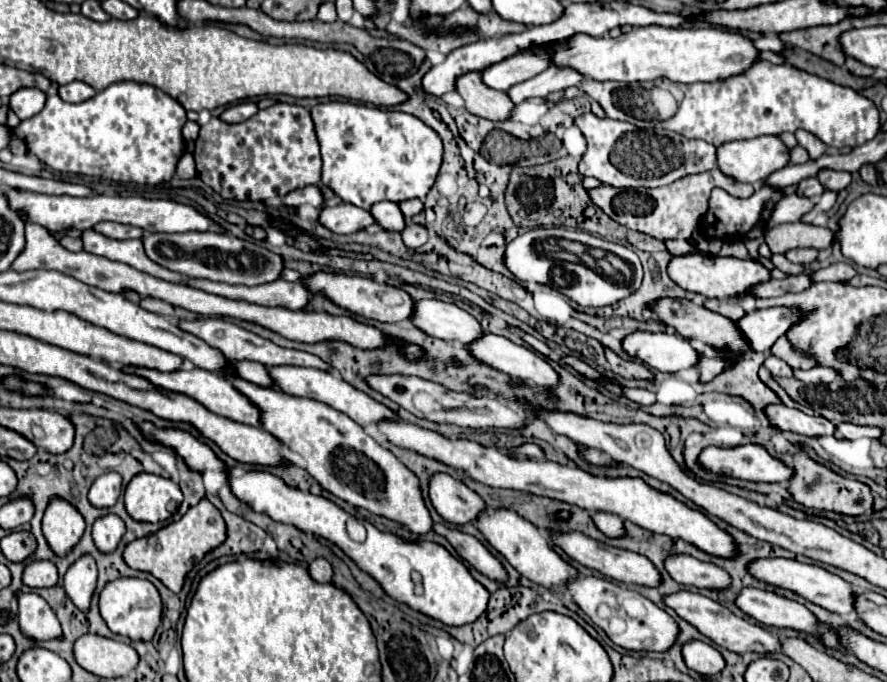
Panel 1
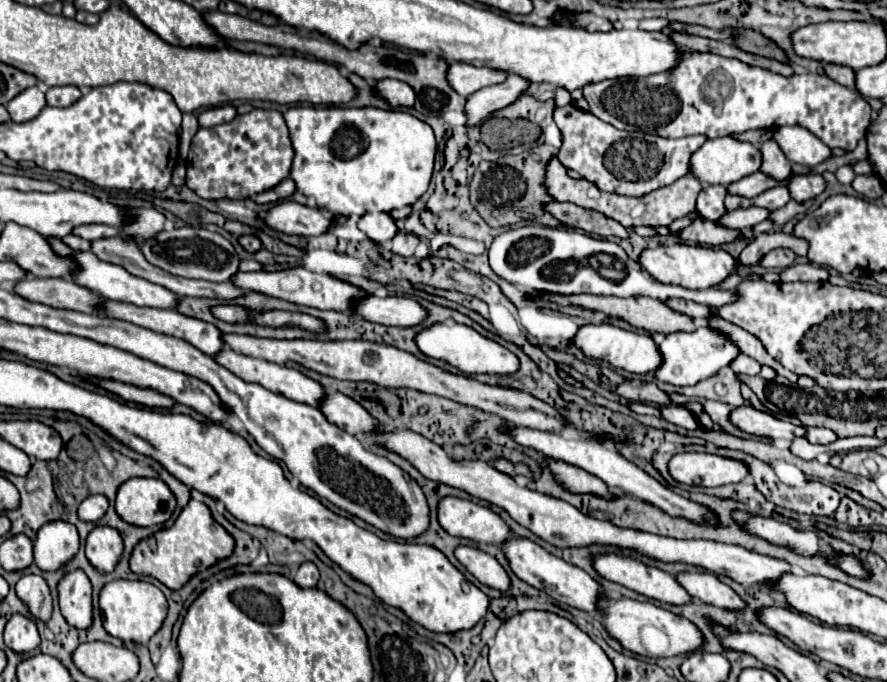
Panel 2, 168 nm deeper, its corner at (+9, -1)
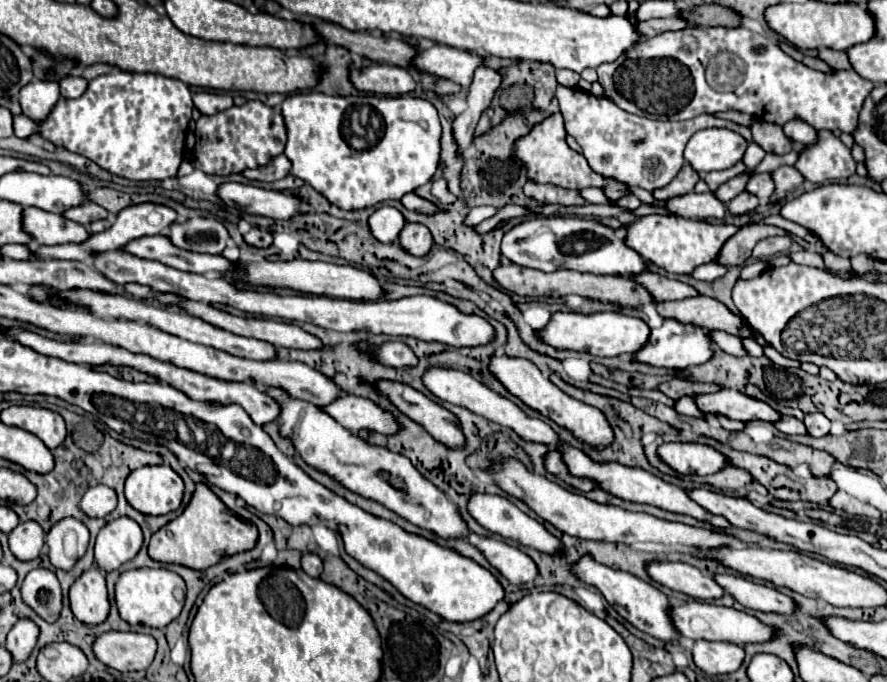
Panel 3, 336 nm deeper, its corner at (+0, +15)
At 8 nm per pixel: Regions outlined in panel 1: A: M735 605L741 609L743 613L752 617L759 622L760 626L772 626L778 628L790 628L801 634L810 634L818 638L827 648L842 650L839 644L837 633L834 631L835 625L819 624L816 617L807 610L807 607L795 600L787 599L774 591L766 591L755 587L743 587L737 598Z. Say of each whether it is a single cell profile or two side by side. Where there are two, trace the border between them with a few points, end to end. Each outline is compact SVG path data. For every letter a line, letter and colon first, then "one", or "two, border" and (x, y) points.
A: one

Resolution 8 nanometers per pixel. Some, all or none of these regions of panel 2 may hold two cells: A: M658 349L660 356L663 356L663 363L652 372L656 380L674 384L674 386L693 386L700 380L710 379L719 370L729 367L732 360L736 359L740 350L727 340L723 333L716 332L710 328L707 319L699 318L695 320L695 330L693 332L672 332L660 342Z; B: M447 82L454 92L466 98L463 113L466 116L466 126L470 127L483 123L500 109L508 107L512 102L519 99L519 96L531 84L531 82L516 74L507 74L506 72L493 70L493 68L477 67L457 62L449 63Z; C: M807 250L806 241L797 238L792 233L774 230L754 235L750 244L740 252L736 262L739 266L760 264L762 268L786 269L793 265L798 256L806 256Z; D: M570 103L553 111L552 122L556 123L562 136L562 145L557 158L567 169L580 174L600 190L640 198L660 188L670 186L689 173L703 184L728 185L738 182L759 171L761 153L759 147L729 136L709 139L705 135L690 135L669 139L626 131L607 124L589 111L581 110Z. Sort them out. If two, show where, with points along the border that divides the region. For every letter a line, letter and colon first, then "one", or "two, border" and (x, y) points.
A: one
B: two, border (507, 74), (502, 81), (481, 87), (473, 91), (466, 98)
C: two, border (797, 256), (789, 248), (778, 247), (771, 249), (759, 263)
D: two, border (709, 139), (690, 157), (690, 172)

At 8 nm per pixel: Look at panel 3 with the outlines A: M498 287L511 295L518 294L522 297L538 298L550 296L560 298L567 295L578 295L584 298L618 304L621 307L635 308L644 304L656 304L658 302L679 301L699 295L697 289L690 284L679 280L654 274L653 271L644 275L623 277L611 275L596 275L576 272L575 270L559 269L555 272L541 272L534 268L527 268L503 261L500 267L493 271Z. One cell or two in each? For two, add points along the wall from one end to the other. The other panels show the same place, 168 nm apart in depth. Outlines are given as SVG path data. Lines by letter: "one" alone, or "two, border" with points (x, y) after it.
A: two, border (630, 277), (644, 286), (656, 302)

